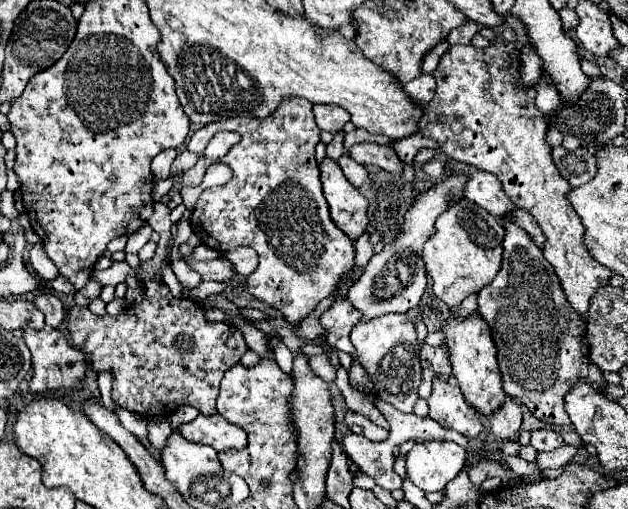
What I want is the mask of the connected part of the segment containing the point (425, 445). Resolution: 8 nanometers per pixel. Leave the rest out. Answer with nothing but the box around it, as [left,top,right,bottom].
[406,441,466,491]

